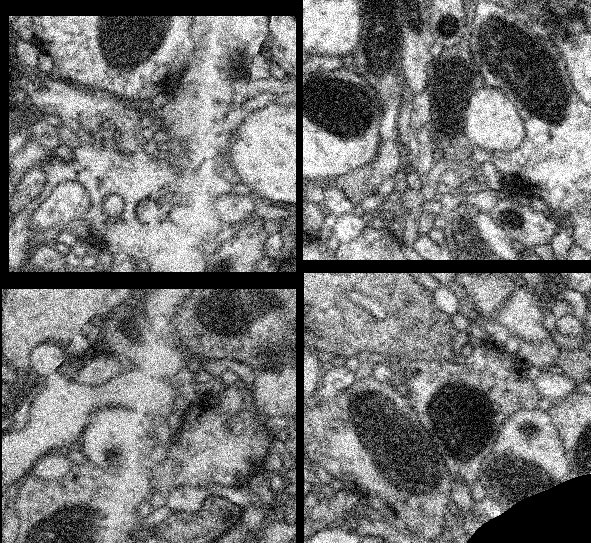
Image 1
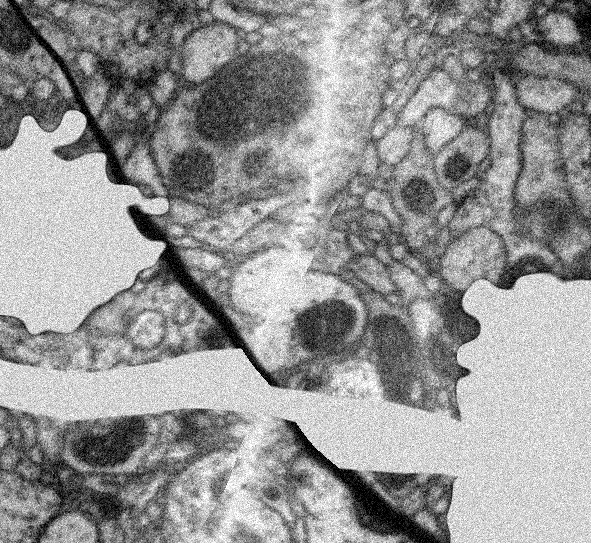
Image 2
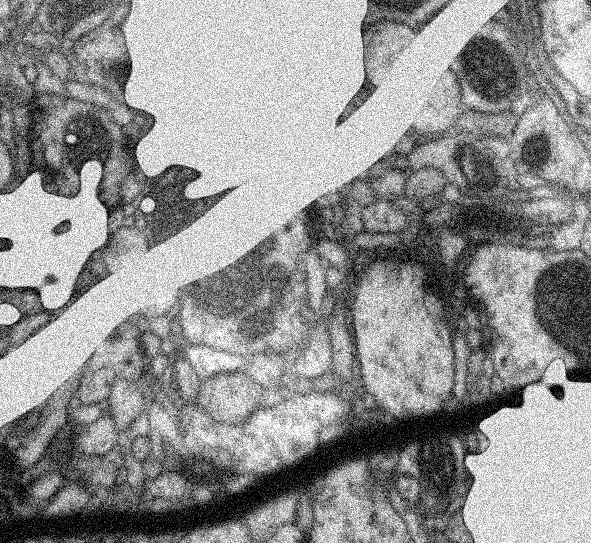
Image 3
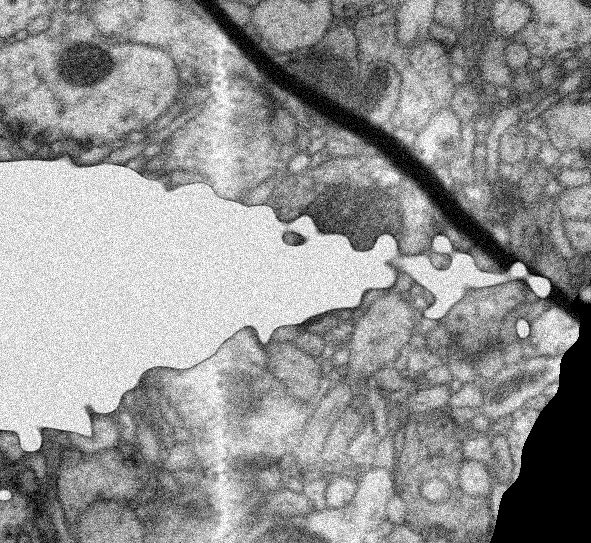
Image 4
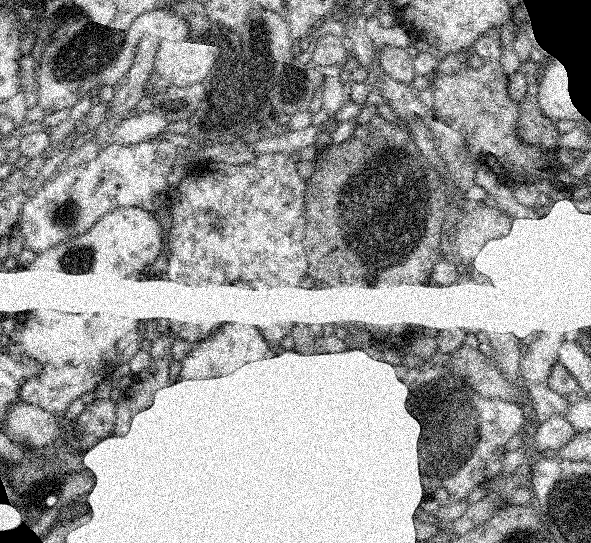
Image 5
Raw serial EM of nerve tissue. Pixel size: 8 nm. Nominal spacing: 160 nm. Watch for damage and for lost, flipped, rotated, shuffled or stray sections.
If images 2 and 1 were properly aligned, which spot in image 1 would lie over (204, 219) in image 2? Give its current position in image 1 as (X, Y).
(237, 261)

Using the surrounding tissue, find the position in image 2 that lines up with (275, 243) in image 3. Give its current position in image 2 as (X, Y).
(297, 148)

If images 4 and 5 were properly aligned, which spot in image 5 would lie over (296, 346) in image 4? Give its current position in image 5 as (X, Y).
(434, 358)

